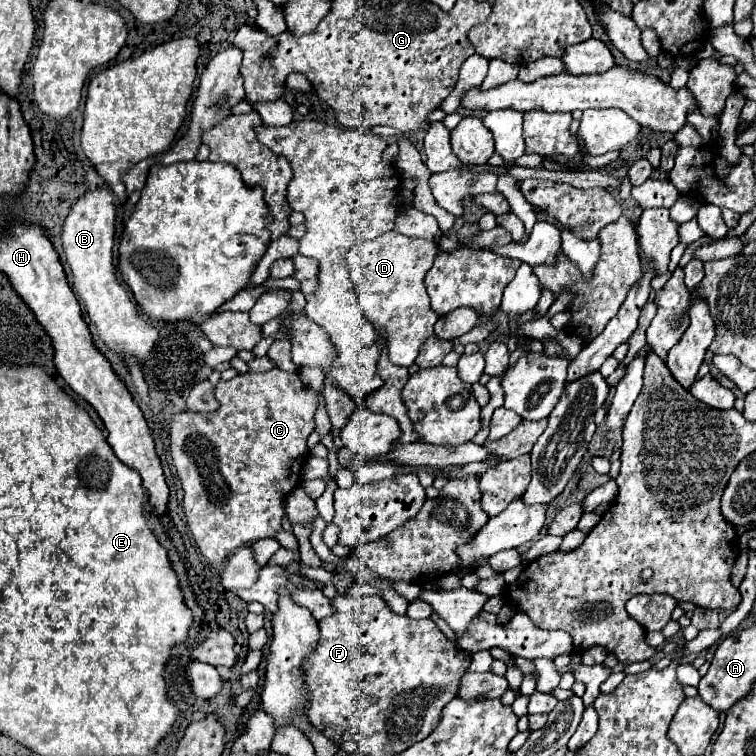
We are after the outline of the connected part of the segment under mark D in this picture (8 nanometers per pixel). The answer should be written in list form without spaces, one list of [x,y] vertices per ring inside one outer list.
[[[388,231],[374,241],[356,243],[350,248],[350,253],[346,253],[346,265],[366,319],[384,335],[388,357],[398,357],[390,361],[400,367],[410,367],[418,357],[420,345],[434,335],[434,323],[438,321],[424,285],[424,277],[430,271],[434,257],[440,253],[438,243]]]

